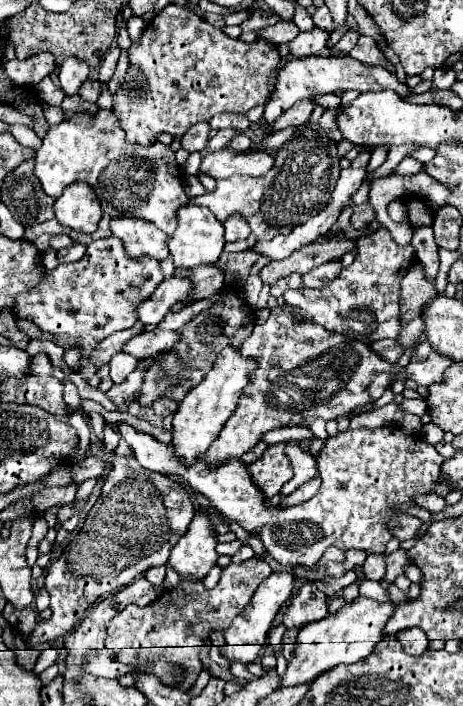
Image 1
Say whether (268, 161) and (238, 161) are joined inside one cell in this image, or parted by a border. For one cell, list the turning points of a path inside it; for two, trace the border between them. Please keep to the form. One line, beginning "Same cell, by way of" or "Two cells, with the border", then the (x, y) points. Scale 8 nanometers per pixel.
Same cell, by way of (253, 163)

